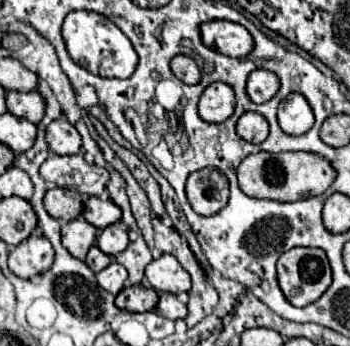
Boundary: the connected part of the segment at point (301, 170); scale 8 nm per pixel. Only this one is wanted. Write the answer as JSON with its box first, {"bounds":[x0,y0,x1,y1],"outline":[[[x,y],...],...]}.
{"bounds":[238,152,334,202],"outline":[[[256,152],[242,160],[238,166],[238,184],[244,194],[254,198],[270,198],[282,202],[294,202],[322,194],[334,182],[332,164],[314,152]]]}

